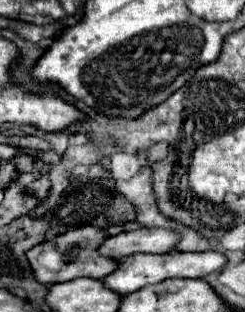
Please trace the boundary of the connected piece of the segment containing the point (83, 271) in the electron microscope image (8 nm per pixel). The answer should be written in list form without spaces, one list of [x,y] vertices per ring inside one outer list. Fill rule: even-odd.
[[[82,225],[82,227],[74,227],[58,237],[54,237],[52,241],[44,241],[38,243],[34,249],[30,249],[26,255],[30,259],[30,265],[34,267],[36,279],[44,285],[54,285],[54,283],[62,283],[62,281],[72,281],[76,277],[94,277],[94,279],[104,279],[106,275],[110,275],[112,271],[116,271],[118,263],[116,259],[110,257],[102,257],[98,253],[98,247],[108,239],[108,231],[102,227],[94,227],[94,225]]]

